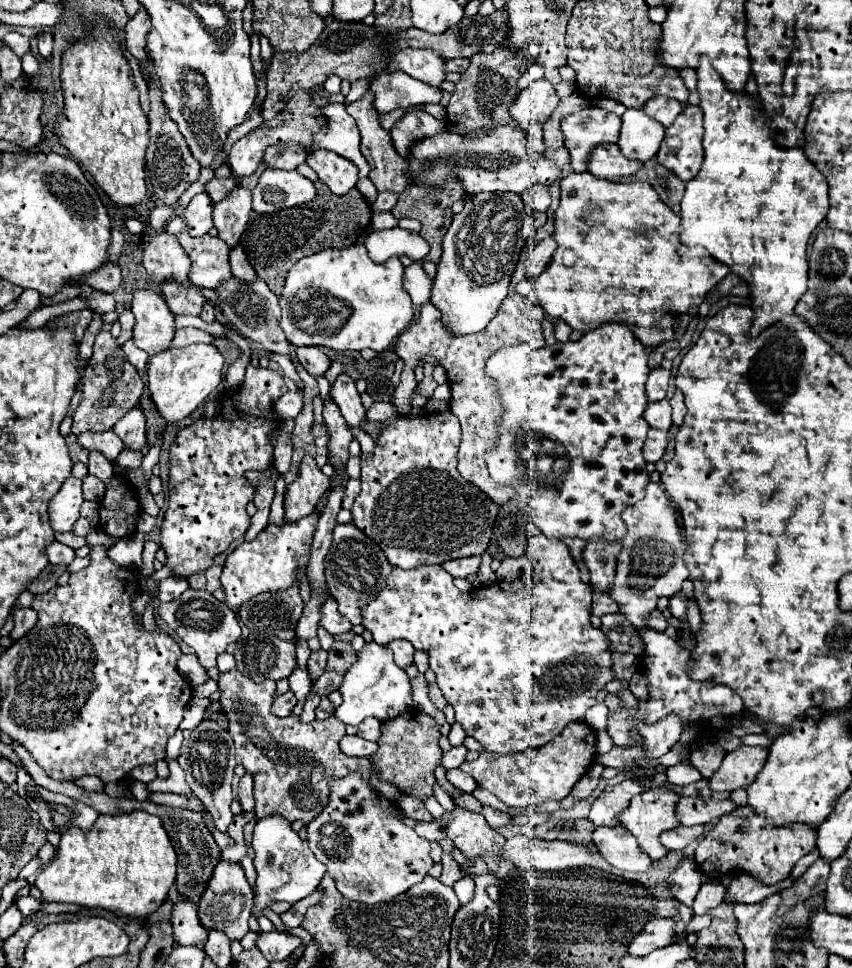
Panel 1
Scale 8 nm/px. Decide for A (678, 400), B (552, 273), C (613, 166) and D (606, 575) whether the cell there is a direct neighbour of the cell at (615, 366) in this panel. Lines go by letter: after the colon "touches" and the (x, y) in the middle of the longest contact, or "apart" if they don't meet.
A: apart
B: touches (622, 323)
C: apart
D: touches (603, 542)

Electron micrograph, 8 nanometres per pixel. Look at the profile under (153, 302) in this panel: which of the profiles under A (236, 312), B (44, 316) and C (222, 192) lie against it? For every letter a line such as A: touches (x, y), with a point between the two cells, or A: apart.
A: apart
B: apart
C: apart

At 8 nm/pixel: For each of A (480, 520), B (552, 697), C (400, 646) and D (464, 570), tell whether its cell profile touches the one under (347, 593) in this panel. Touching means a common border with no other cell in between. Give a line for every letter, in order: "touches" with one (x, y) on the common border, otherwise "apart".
A: touches (375, 542)
B: touches (376, 596)
C: apart
D: apart

